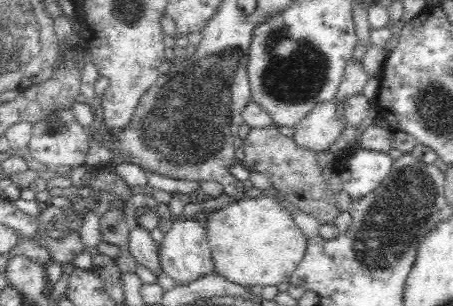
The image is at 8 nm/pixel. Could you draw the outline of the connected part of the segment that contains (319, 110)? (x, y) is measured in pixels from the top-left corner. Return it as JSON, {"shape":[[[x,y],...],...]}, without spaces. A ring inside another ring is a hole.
{"shape":[[[335,102],[318,103],[294,128],[293,139],[299,147],[313,151],[328,149],[342,133]]]}

